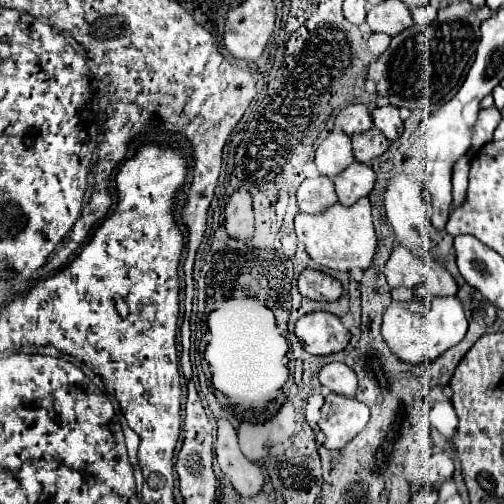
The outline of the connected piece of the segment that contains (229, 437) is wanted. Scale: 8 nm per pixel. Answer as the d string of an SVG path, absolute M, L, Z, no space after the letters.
M221 417L217 421L219 425L219 435L217 435L217 461L223 471L223 475L229 477L231 485L245 497L253 497L259 493L263 487L263 473L255 461L249 461L237 443L237 431L227 421Z

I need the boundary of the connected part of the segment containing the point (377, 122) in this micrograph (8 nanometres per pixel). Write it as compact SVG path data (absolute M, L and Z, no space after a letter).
M393 105L387 107L377 107L373 113L373 125L389 139L389 141L397 141L403 133L403 121L399 117L399 109Z

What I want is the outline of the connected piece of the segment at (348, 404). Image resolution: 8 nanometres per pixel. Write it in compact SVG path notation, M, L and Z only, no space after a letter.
M337 393L325 397L321 409L319 429L325 433L327 449L343 449L353 437L357 437L369 421L369 407L357 399L349 399Z

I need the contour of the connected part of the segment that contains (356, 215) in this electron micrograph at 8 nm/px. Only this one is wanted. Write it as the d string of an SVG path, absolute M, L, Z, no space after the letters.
M367 197L359 199L351 207L343 207L335 203L327 211L317 213L317 215L299 213L295 217L295 233L315 263L335 269L335 271L351 271L353 267L369 269L375 249L377 249L377 235L375 235L375 225L371 217L371 203Z

